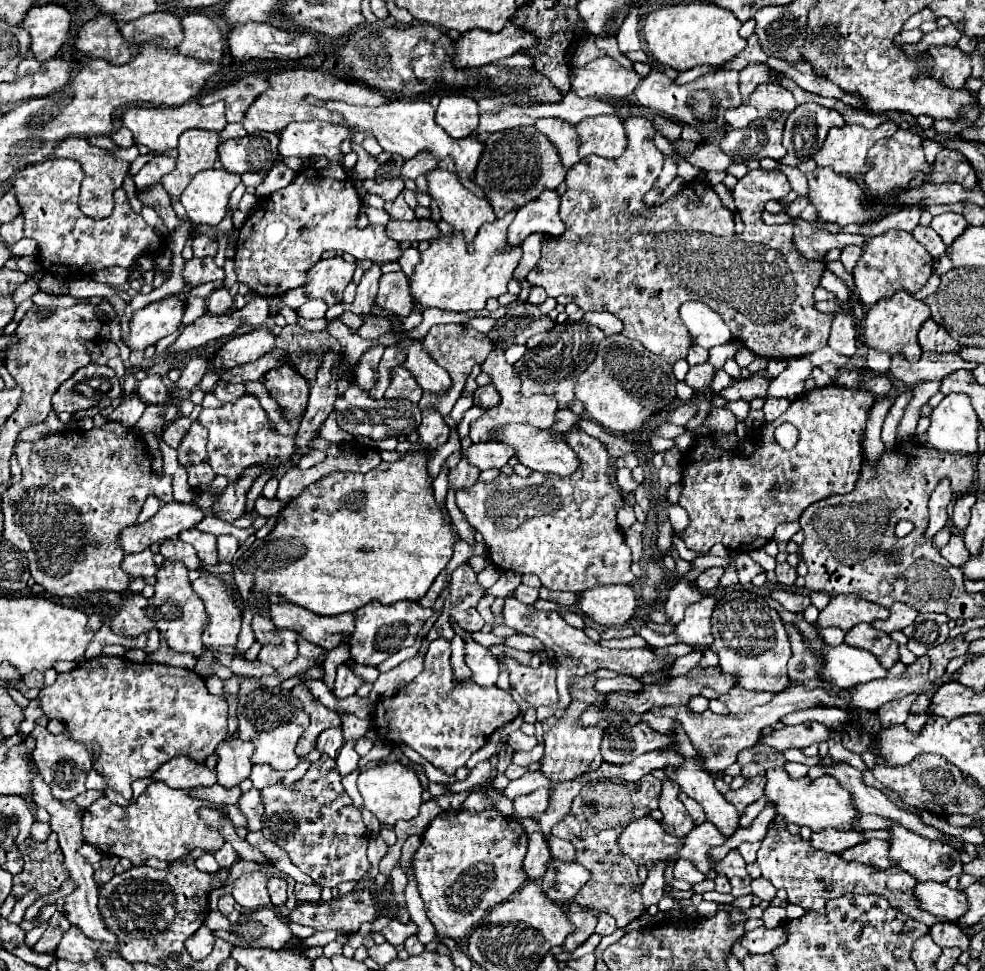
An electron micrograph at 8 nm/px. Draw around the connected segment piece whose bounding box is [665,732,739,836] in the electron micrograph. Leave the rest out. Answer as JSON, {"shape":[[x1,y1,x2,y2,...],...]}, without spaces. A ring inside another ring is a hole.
{"shape":[[675,732,671,748,679,748,679,752,683,752,685,764,679,766,679,768,665,768,665,774,667,774,675,784,679,784,681,792,685,792,689,798,693,798,695,802,699,802,699,804,703,806,703,810,705,810,705,820,707,820,707,822,715,824,723,836,733,836,735,830,739,828,739,812,737,812,737,808,735,808,733,804,729,804,729,802,717,792,717,788,713,786,713,778,699,766,703,760,699,758,699,752,693,748,691,740,687,740,687,736,683,736,683,732]]}

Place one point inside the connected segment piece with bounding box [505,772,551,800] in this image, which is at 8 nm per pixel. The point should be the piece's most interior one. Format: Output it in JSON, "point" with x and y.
{"point":[531,781]}

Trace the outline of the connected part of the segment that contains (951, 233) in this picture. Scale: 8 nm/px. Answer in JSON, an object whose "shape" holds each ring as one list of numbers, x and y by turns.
{"shape":[[945,212,933,218,931,228,941,236,941,240,945,242,945,246,949,248,967,228,969,224,963,220,961,214,953,214,953,212]]}

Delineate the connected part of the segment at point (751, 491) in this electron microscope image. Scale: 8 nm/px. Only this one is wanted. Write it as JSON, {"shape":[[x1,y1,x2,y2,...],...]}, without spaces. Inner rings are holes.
{"shape":[[829,384,825,388,803,392,791,402,785,414,781,414,771,424,763,424,763,430,759,430,759,436,755,438,755,444,759,442,759,446,751,458,743,456,737,450,719,450,715,446,717,442,715,434,699,438,697,446,691,448,685,456,687,460,683,466,683,494,679,498,679,506,687,510,689,526,679,534,679,538,687,544,689,550,695,550,699,554,709,552,713,544,723,544,733,552,757,550,763,548,773,538,773,532,781,522,799,520,801,512,813,502,819,502,835,494,851,492,859,480,863,466,861,436,865,432,865,424,873,402,875,396,865,388,847,390,843,386],[783,422,791,422,799,430,799,442,791,450,783,450,779,444,775,444,775,428,781,426],[773,484,779,486,777,498,769,498,769,488]]}

